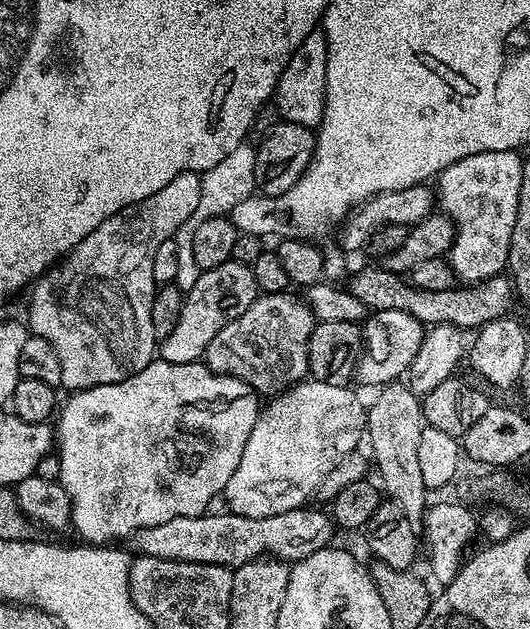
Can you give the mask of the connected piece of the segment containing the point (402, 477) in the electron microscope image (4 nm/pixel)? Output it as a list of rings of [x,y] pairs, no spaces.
[[[402,382],[387,384],[379,392],[382,393],[375,398],[374,405],[369,405],[365,431],[368,433],[368,444],[370,440],[370,448],[374,451],[374,460],[378,463],[378,472],[382,475],[380,484],[389,499],[404,506],[410,517],[418,518],[428,508],[428,489],[424,478],[420,476],[420,438],[424,429],[428,427],[426,419],[422,417],[422,402],[415,396],[414,391]]]

